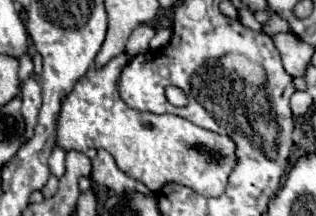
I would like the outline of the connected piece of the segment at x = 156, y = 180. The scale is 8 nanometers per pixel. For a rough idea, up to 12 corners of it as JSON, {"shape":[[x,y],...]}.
{"shape":[[120,54],[62,102],[66,152],[102,148],[160,192],[220,196],[236,142],[126,106]]}

